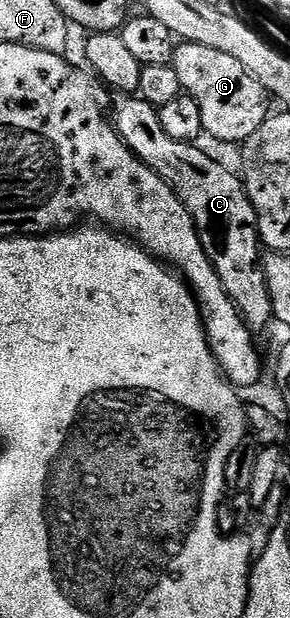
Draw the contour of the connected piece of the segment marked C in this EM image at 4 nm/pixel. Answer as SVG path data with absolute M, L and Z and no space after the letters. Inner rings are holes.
M118 94L116 98L111 103L111 122L116 127L117 134L132 149L135 157L139 157L139 161L143 161L151 170L159 173L159 177L163 177L167 185L171 185L179 201L189 210L193 223L197 226L197 236L201 238L205 256L212 261L213 268L219 273L219 281L223 281L223 289L227 289L234 305L241 310L245 322L253 329L270 322L273 319L273 306L263 266L263 244L261 234L257 232L255 205L247 193L242 176L236 170L233 172L231 168L224 167L219 160L212 159L196 142L172 140L160 124L158 108L151 106L145 99L123 94Z

